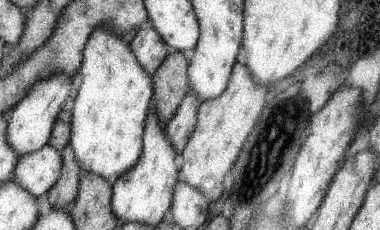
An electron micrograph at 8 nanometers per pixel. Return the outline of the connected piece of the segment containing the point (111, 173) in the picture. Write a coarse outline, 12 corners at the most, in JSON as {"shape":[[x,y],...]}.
{"shape":[[100,26],[83,50],[71,142],[113,182],[143,154],[152,76]]}

